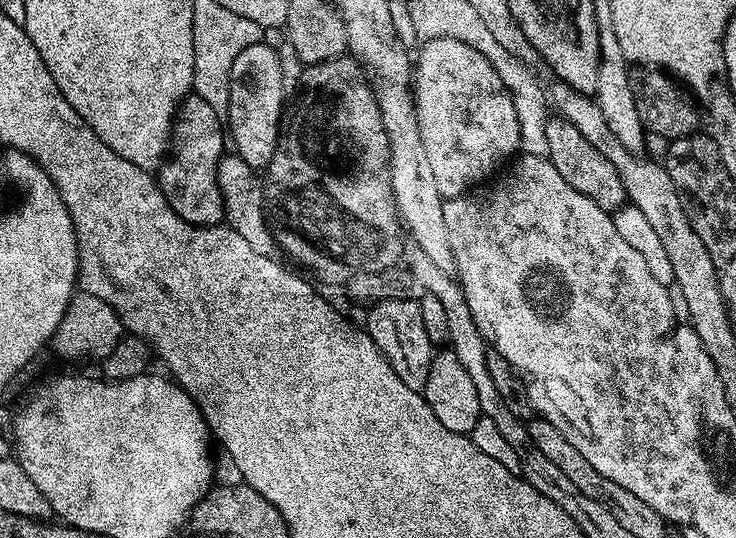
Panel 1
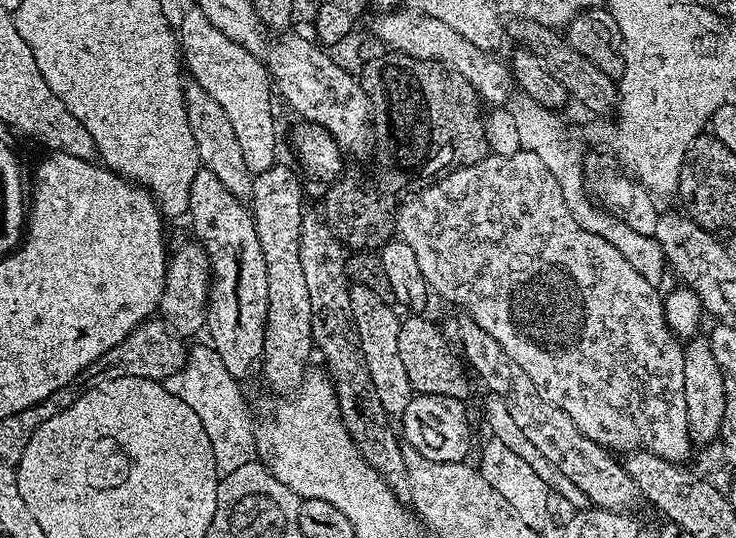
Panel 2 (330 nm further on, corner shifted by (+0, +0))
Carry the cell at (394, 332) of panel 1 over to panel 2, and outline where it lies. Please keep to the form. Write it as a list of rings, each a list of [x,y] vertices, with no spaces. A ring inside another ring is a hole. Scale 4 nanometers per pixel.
[[[352,284],[348,293],[352,321],[356,324],[358,338],[362,342],[362,354],[366,358],[366,366],[370,366],[370,378],[374,378],[374,390],[378,390],[378,398],[389,417],[403,417],[414,393],[410,386],[410,378],[406,378],[402,358],[398,355],[398,330],[401,317],[396,316],[397,309],[385,297],[374,294],[374,290],[366,290],[366,286]]]

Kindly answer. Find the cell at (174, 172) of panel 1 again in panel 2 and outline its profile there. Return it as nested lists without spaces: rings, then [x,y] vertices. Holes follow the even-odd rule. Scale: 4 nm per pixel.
[[[201,167],[194,180],[190,182],[190,202],[187,215],[192,216],[192,232],[208,255],[210,269],[210,287],[208,289],[208,315],[206,317],[207,339],[212,349],[222,358],[222,366],[230,370],[237,378],[245,378],[261,363],[263,354],[263,332],[267,316],[267,274],[266,260],[262,256],[262,246],[258,242],[258,233],[251,211],[241,201],[218,182],[218,177],[208,168]]]

